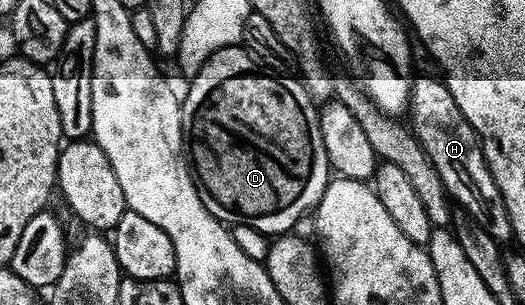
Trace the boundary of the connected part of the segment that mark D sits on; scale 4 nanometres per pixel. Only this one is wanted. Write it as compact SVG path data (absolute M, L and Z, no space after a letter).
M243 44L228 45L225 49L219 49L217 53L212 53L206 59L206 63L197 71L195 77L191 78L188 94L183 94L180 107L180 126L184 136L184 152L188 163L188 172L192 175L192 182L198 191L198 199L219 221L231 227L233 225L249 225L265 235L284 235L300 221L303 213L311 214L319 205L322 195L326 191L330 180L330 166L326 155L326 148L323 147L322 131L319 130L320 114L317 102L312 100L303 80L295 76L285 75L280 71L273 71L264 68Z

